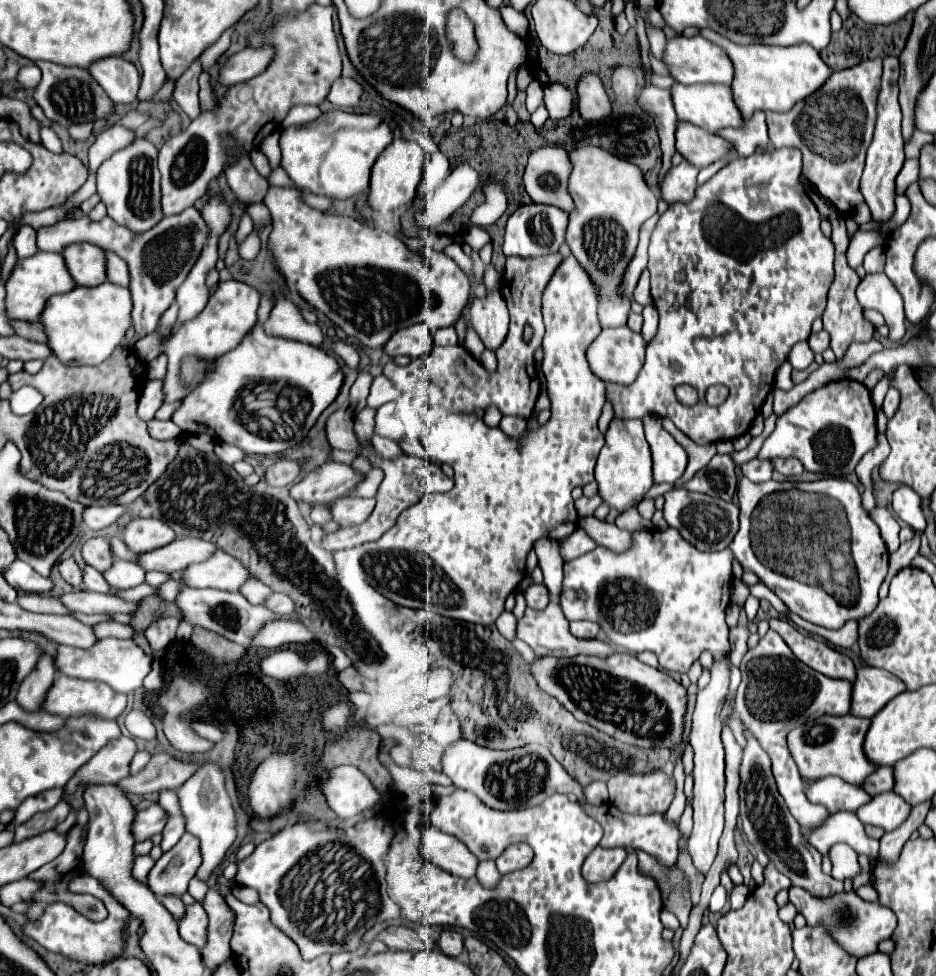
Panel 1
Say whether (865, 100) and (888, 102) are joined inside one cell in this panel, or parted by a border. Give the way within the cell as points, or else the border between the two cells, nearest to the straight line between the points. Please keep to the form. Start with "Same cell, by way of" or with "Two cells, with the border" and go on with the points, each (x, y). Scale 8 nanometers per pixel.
Two cells, with the border (861, 180), (866, 164), (866, 151), (871, 145), (874, 136), (876, 103), (882, 78), (882, 59)

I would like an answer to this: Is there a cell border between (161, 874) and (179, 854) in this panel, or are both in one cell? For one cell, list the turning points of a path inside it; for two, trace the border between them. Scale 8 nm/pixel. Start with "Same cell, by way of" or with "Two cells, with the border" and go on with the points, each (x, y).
Same cell, by way of (164, 876)

